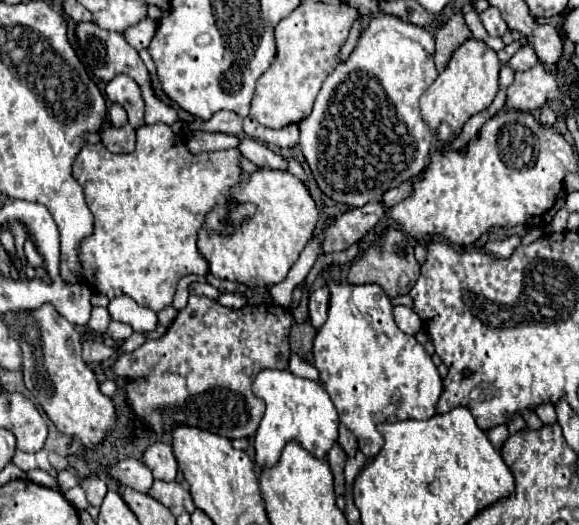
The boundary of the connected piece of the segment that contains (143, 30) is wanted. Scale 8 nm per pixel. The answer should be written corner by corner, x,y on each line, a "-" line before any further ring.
146,18
146,20
142,20
140,24
128,28
128,30
124,32
124,38
128,40
130,46
134,46
134,48
140,52
140,50
148,48
154,32
156,32
156,22
150,20
150,18

